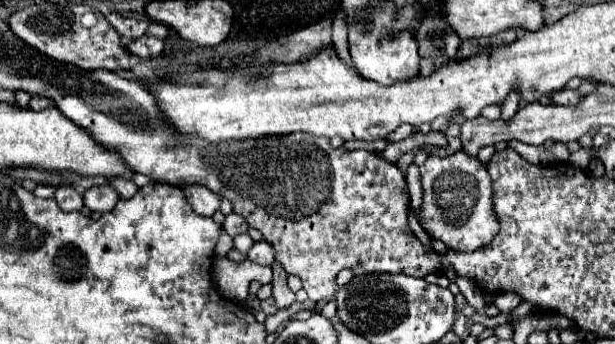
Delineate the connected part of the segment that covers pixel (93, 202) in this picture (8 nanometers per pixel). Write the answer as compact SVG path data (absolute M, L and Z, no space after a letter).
M103 184L103 186L93 186L93 188L87 188L85 194L83 194L83 200L85 200L85 206L91 210L91 212L109 212L113 210L113 206L117 204L119 200L119 194L113 186L109 184Z

